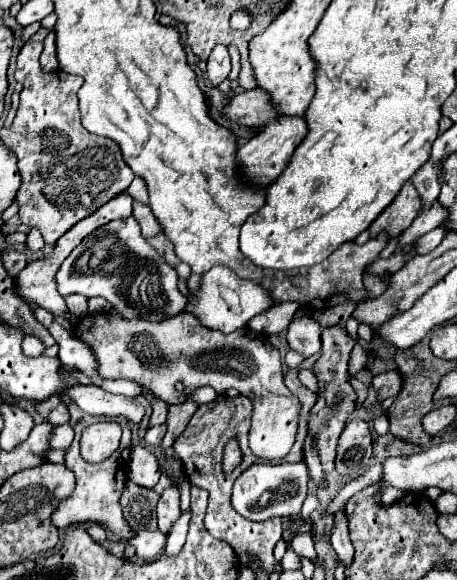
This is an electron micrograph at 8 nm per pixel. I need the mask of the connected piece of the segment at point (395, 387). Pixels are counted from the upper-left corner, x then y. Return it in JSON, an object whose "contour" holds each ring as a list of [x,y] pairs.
{"contour":[[[389,370],[389,372],[381,372],[377,376],[373,376],[373,388],[377,390],[377,396],[381,400],[389,398],[389,396],[397,396],[401,390],[401,374],[397,374],[397,370]]]}

